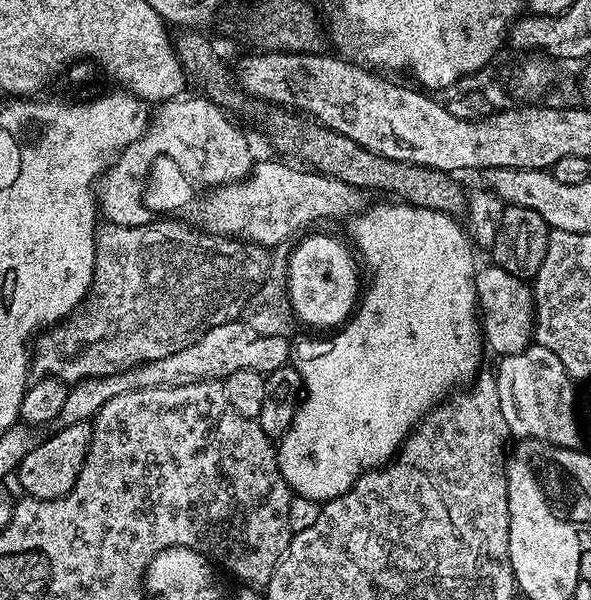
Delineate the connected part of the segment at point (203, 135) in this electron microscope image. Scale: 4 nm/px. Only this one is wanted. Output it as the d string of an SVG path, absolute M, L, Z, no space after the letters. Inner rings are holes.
M180 96L166 99L159 110L150 115L148 128L131 146L103 172L97 183L97 210L106 221L118 226L148 226L153 221L153 211L144 198L147 177L157 158L175 162L182 174L192 183L200 182L203 188L227 186L239 182L251 172L253 157L247 138L230 122L226 110L207 97ZM104 214L104 215L103 215Z

